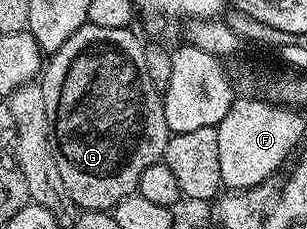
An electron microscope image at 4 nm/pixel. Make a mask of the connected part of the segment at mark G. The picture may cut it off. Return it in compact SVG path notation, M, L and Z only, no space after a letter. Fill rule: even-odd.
M83 25L58 52L47 58L42 69L42 95L46 95L46 119L52 136L54 163L62 174L62 183L70 191L77 210L111 211L122 199L136 192L142 171L161 160L170 136L161 90L154 87L146 72L145 42L132 34L131 28L94 27Z

